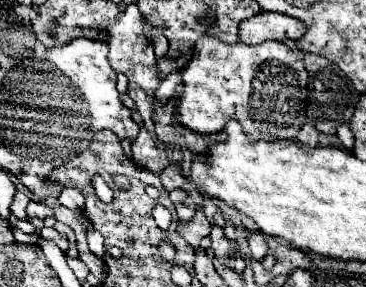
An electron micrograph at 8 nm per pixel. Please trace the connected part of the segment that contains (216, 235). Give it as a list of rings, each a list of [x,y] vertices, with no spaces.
[[[212,225],[210,239],[212,239],[212,249],[214,249],[214,255],[216,255],[218,259],[226,261],[226,259],[232,255],[232,245],[230,245],[230,241],[226,239],[224,229],[222,229],[220,225]]]

